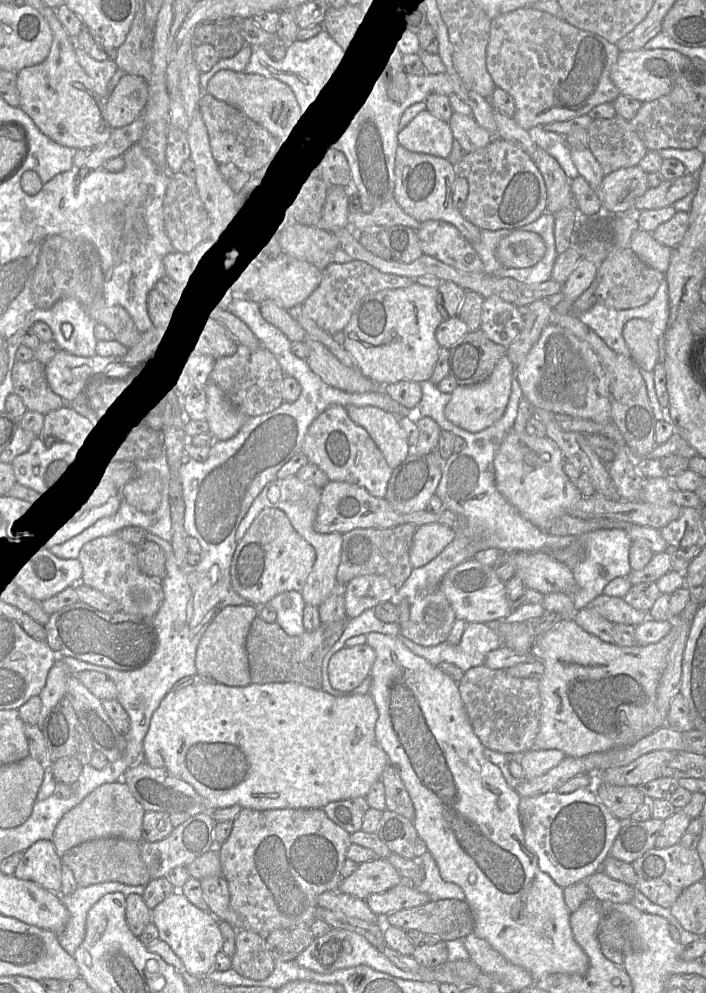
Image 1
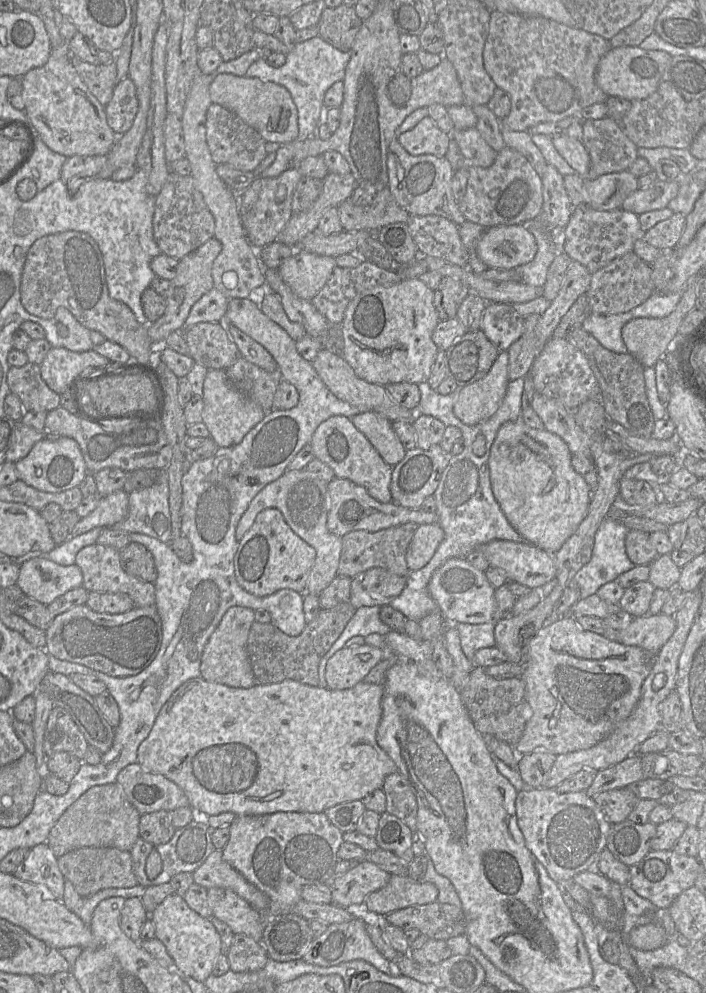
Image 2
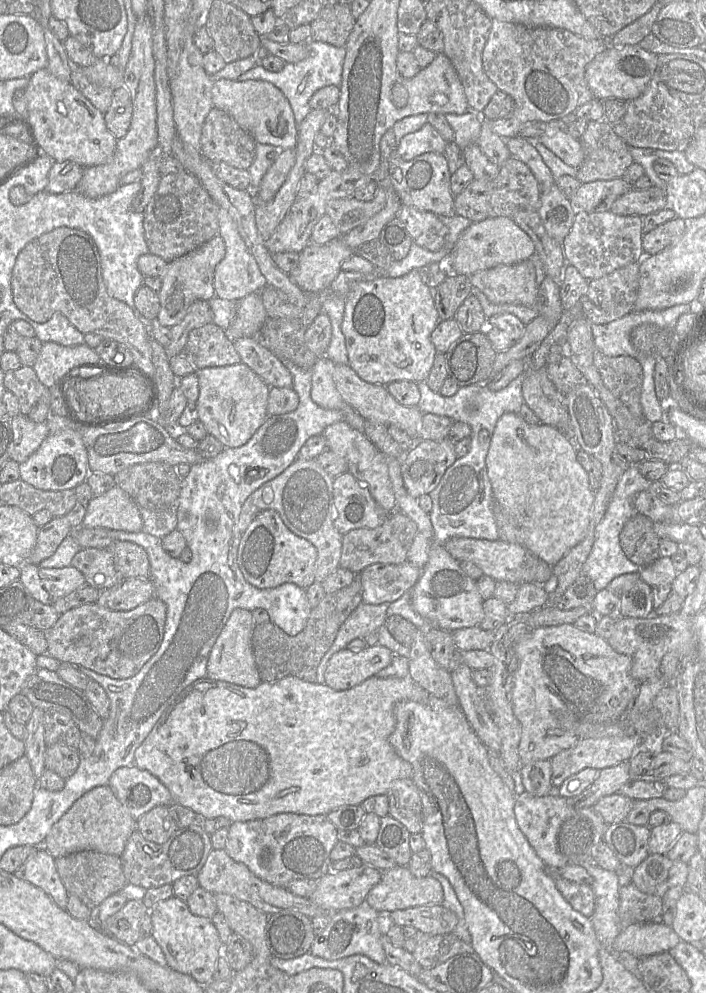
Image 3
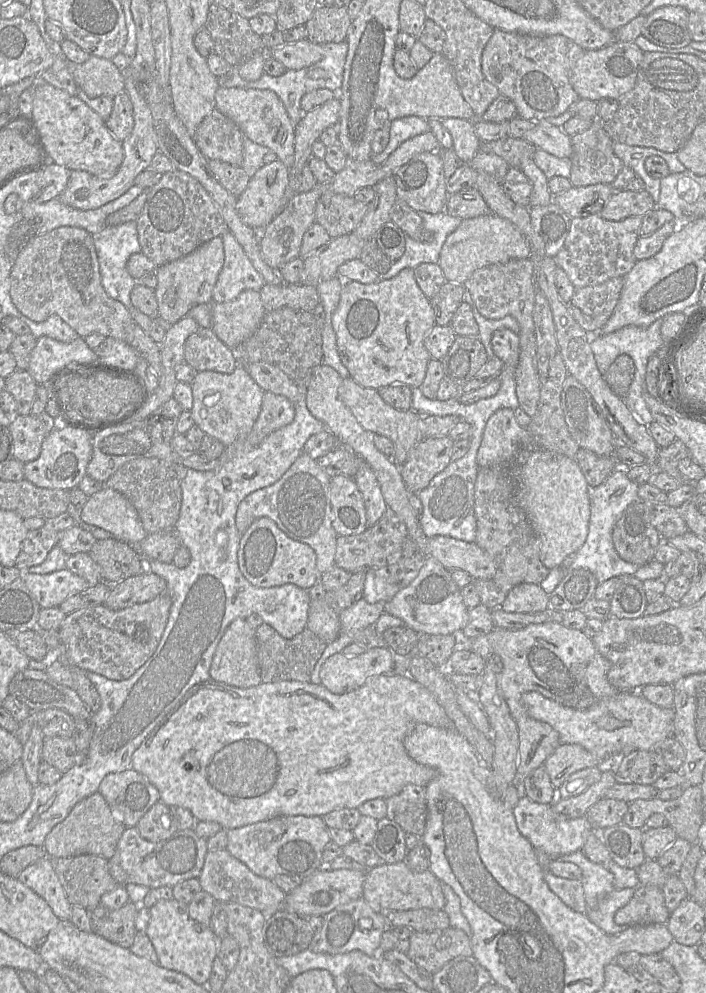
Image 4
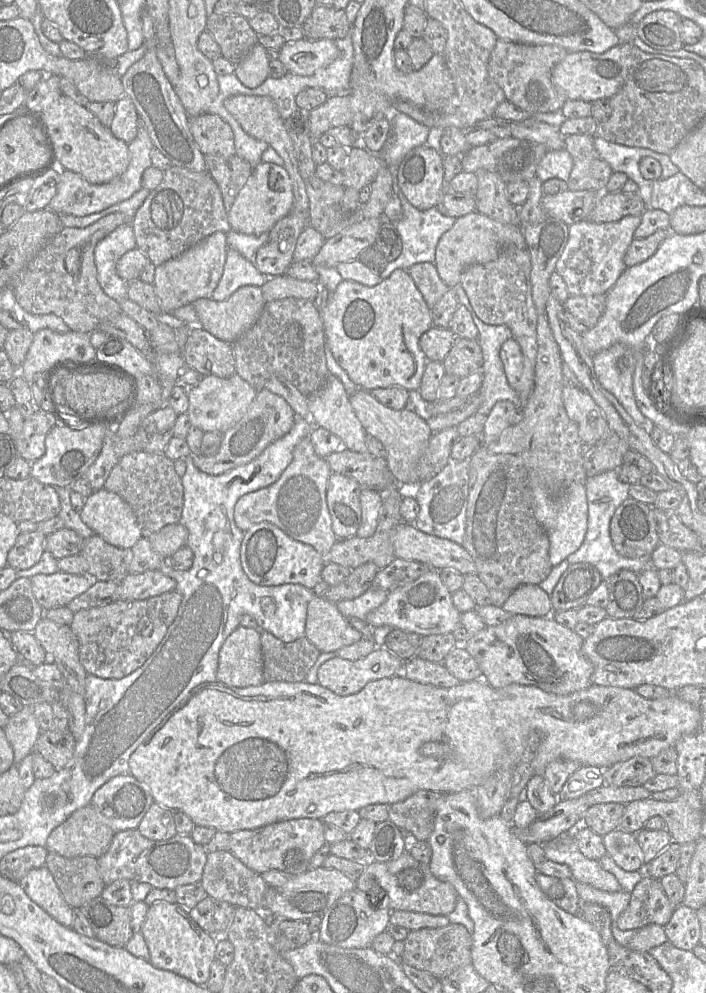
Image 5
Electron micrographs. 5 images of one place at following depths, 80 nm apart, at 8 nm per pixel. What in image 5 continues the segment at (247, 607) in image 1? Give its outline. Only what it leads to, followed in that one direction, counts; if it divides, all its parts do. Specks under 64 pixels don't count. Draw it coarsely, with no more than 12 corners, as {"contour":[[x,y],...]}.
{"contour":[[238,626],[219,651],[217,682],[261,685],[260,630]]}

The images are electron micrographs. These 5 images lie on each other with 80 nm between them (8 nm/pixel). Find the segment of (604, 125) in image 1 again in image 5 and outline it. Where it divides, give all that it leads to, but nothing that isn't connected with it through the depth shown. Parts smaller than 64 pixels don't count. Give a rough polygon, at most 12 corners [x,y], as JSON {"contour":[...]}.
{"contour":[[594,136],[564,142],[573,160],[568,190],[604,192],[613,170]]}

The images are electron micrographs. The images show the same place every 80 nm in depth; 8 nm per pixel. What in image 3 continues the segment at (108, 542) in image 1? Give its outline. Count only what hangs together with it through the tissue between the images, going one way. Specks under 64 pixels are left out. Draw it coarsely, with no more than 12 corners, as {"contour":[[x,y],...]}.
{"contour":[[105,548],[80,549],[71,566],[100,592],[124,580]]}

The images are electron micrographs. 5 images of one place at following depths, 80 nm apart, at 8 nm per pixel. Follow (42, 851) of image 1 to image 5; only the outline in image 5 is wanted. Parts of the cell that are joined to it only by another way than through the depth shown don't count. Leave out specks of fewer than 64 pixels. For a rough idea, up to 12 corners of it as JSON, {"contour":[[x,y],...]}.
{"contour":[[46,865],[18,883],[32,901],[72,928],[75,909]]}

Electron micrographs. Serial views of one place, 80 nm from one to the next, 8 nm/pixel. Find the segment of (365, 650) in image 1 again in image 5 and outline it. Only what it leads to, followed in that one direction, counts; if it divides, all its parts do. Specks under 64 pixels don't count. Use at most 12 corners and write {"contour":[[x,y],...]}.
{"contour":[[379,645],[354,661],[335,655],[317,679],[349,696],[401,674],[403,660]]}

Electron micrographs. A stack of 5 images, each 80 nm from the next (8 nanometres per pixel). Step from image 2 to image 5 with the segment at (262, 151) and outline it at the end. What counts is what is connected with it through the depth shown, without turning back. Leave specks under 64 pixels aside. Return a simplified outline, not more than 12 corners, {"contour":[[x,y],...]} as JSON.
{"contour":[[219,116],[188,117],[204,155],[235,155],[234,134]]}

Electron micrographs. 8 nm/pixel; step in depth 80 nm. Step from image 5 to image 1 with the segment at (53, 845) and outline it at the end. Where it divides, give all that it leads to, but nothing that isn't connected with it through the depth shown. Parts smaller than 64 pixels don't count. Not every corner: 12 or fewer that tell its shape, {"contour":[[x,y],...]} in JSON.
{"contour":[[123,780],[105,783],[64,814],[51,841],[140,842],[145,811]]}

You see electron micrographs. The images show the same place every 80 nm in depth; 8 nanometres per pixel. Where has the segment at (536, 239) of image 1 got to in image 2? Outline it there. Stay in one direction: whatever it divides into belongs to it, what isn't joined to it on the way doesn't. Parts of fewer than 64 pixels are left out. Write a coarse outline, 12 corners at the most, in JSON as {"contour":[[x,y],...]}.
{"contour":[[523,225],[494,226],[476,253],[486,268],[512,269],[534,259]]}

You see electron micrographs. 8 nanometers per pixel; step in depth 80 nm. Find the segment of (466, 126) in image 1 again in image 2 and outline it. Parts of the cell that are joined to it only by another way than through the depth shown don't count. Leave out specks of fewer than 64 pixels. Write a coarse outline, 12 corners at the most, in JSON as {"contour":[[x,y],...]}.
{"contour":[[476,127],[454,130],[451,137],[465,167],[488,168],[497,152]]}

